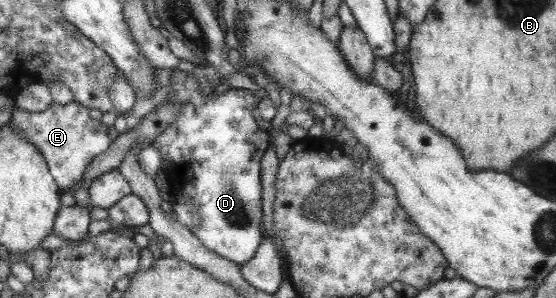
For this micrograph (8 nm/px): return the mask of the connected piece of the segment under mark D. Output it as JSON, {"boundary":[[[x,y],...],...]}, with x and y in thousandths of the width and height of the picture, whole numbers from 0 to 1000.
{"boundary":[[[304,235],[295,242],[293,272],[308,289],[299,332],[290,352],[318,352],[317,396],[304,416],[300,433],[290,443],[272,480],[272,490],[284,497],[291,540],[308,540],[291,577],[304,604],[308,634],[308,681],[313,681],[318,658],[329,658],[335,678],[349,688],[360,721],[360,752],[345,762],[342,779],[372,836],[433,893],[459,856],[464,822],[471,812],[466,755],[471,748],[471,688],[468,681],[469,527],[480,493],[482,446],[469,440],[451,386],[451,366],[462,356],[453,312],[435,295],[397,295],[392,309],[379,302],[379,312],[365,326],[362,319],[356,272],[345,248],[326,245],[326,238]]]}

